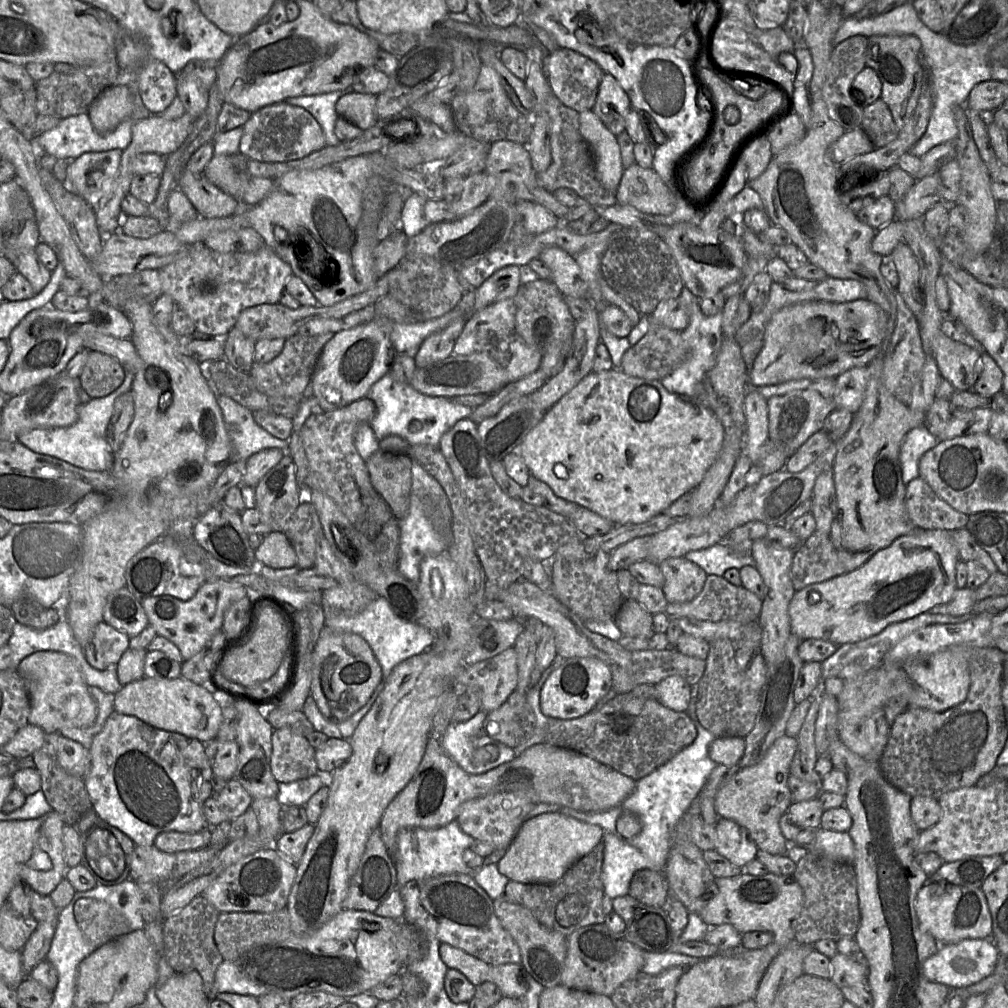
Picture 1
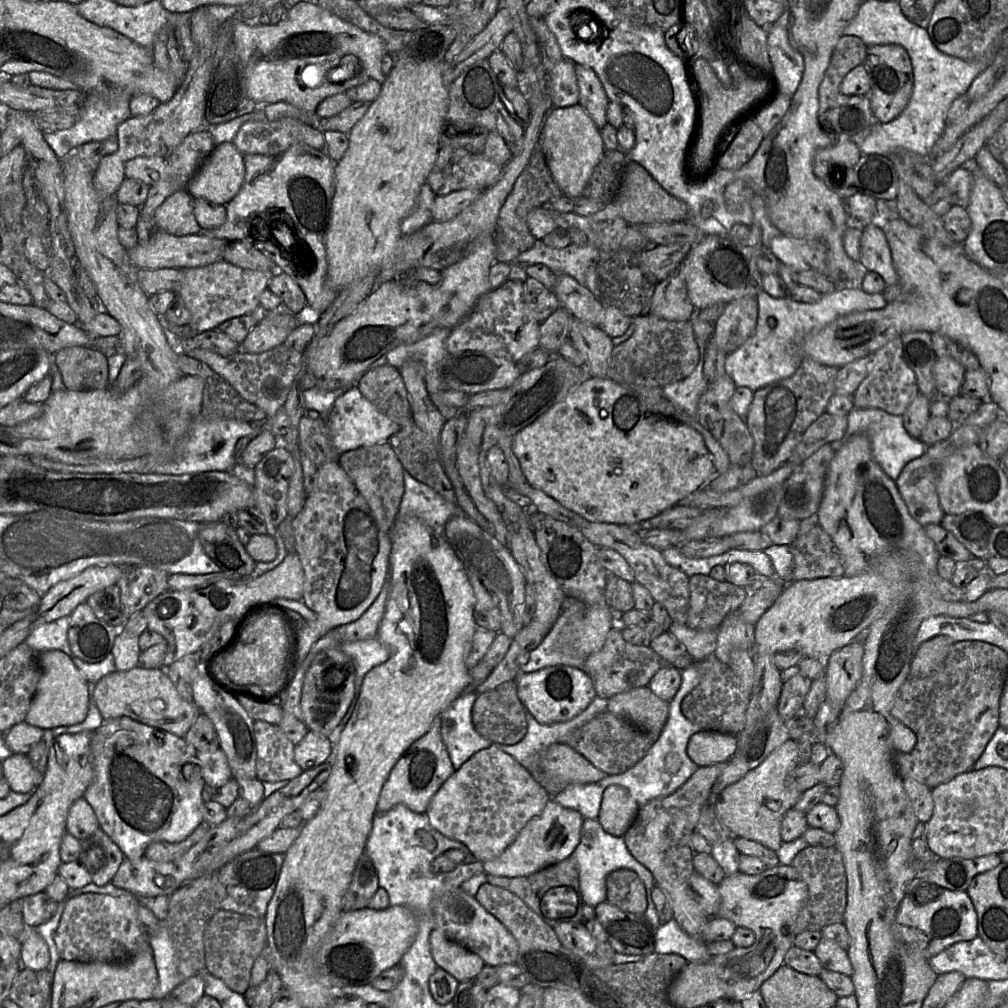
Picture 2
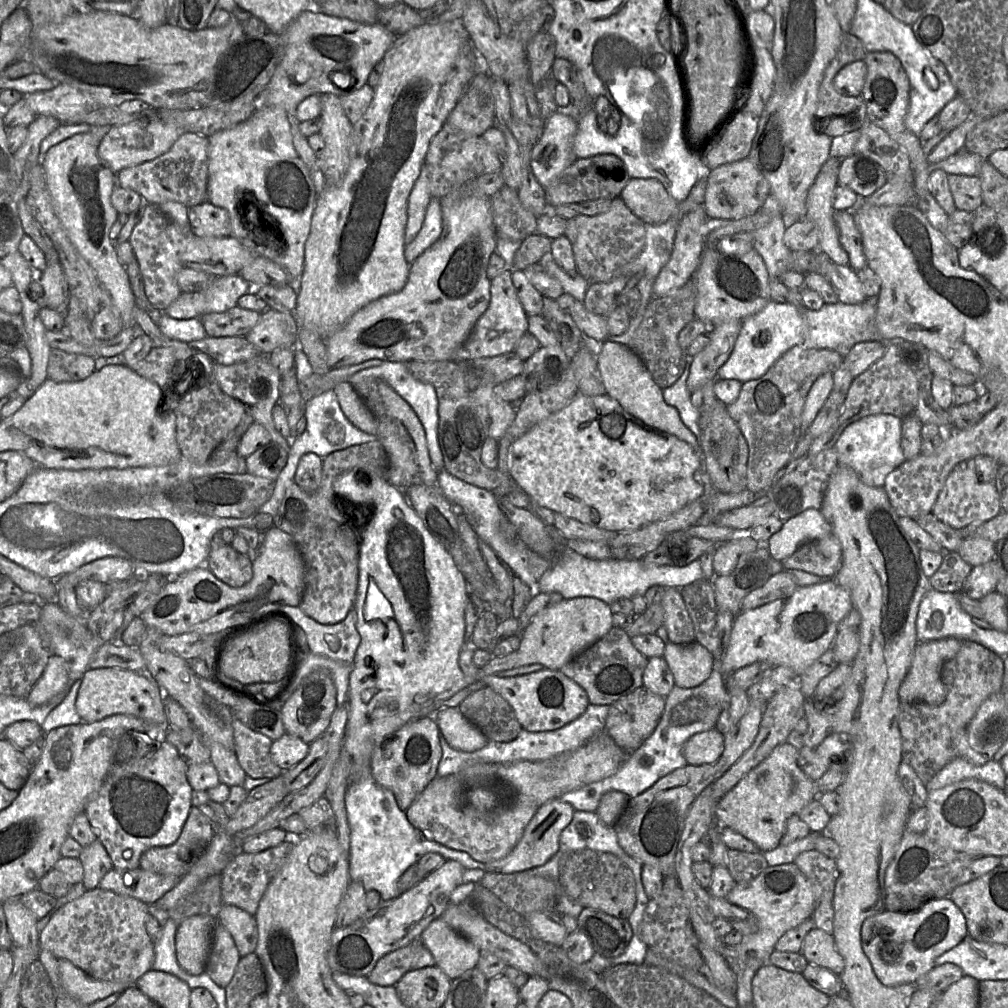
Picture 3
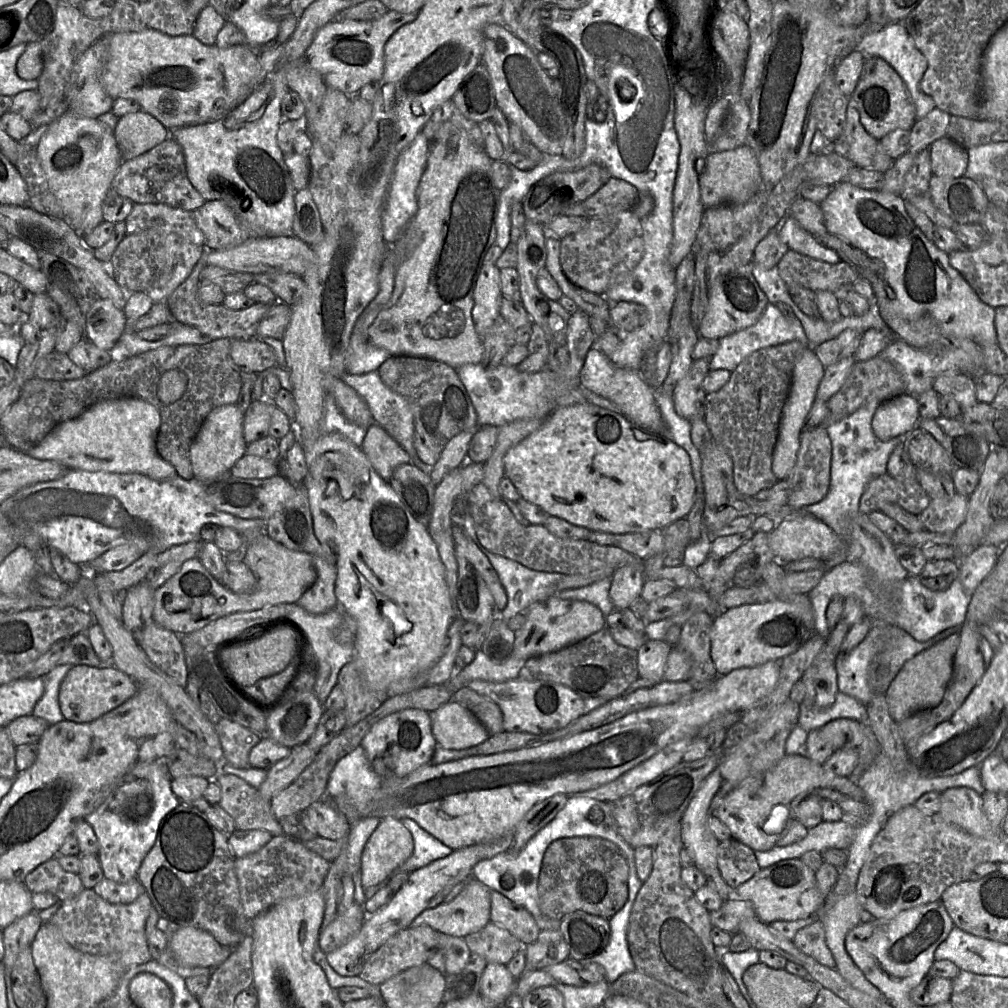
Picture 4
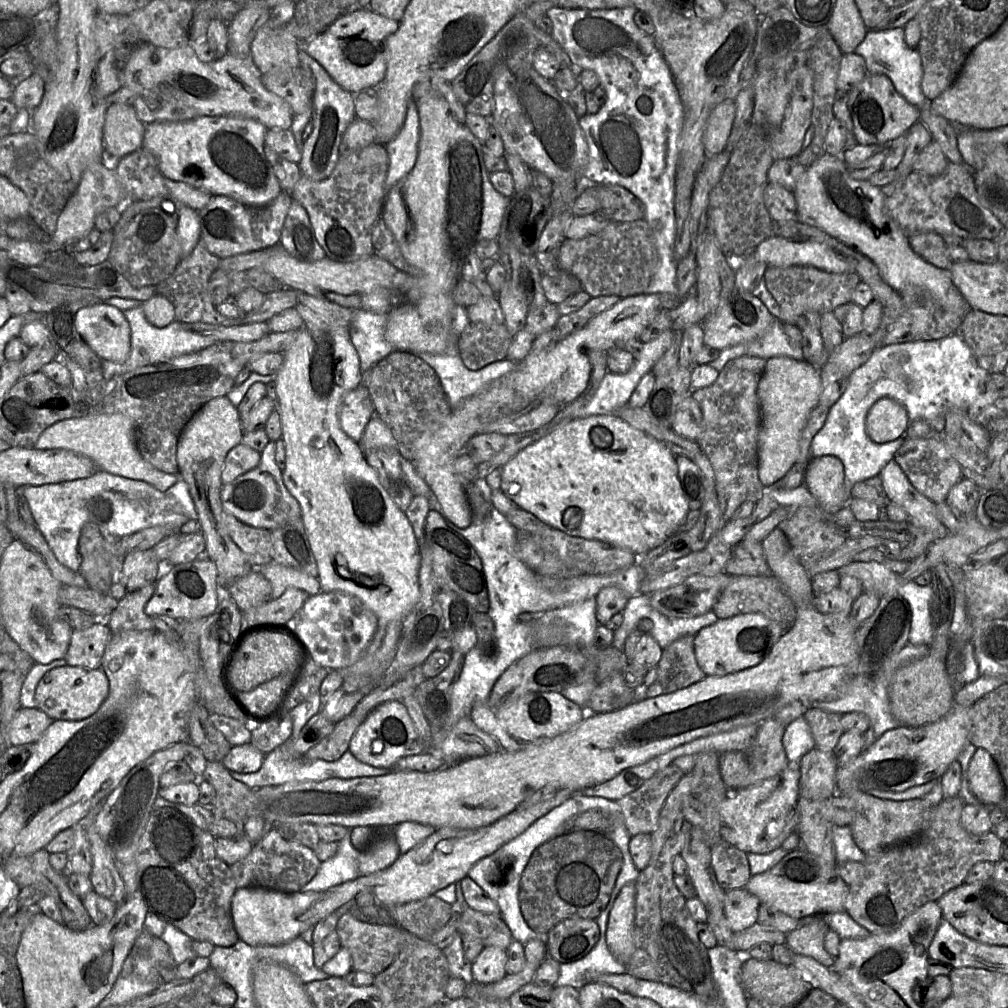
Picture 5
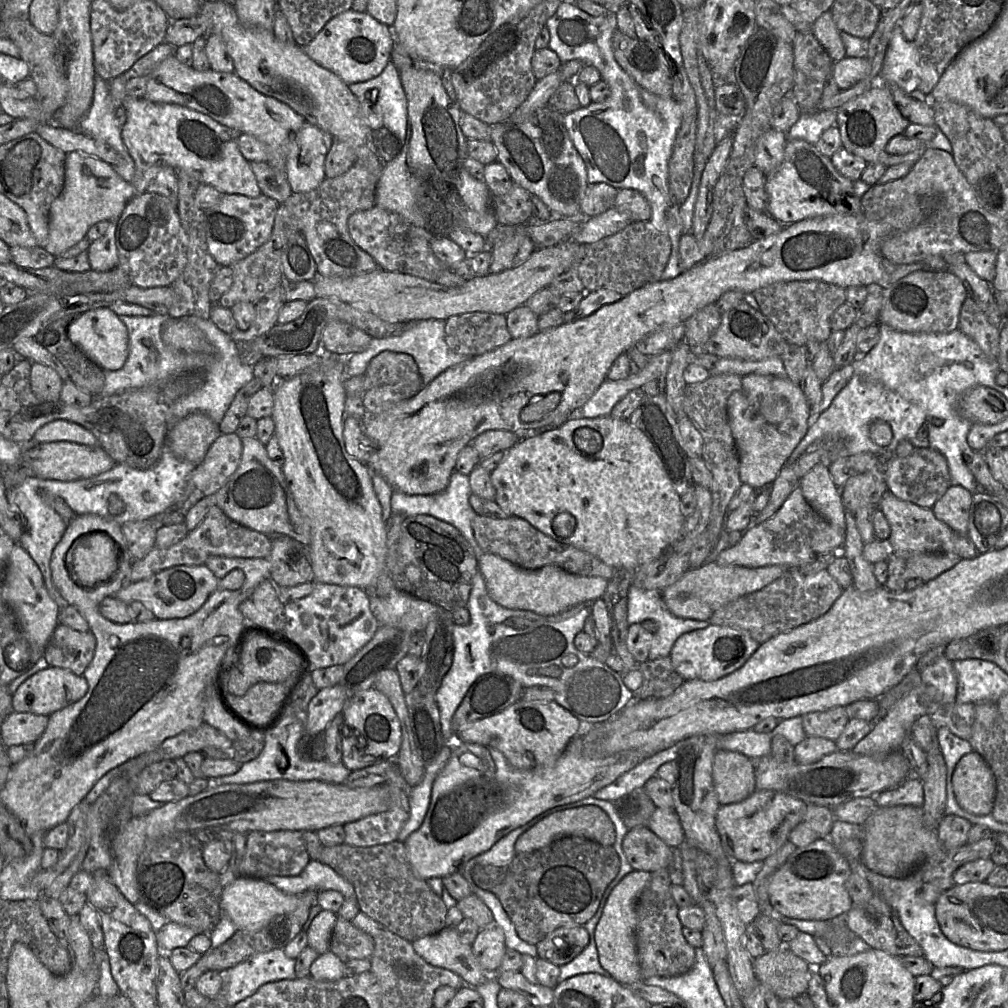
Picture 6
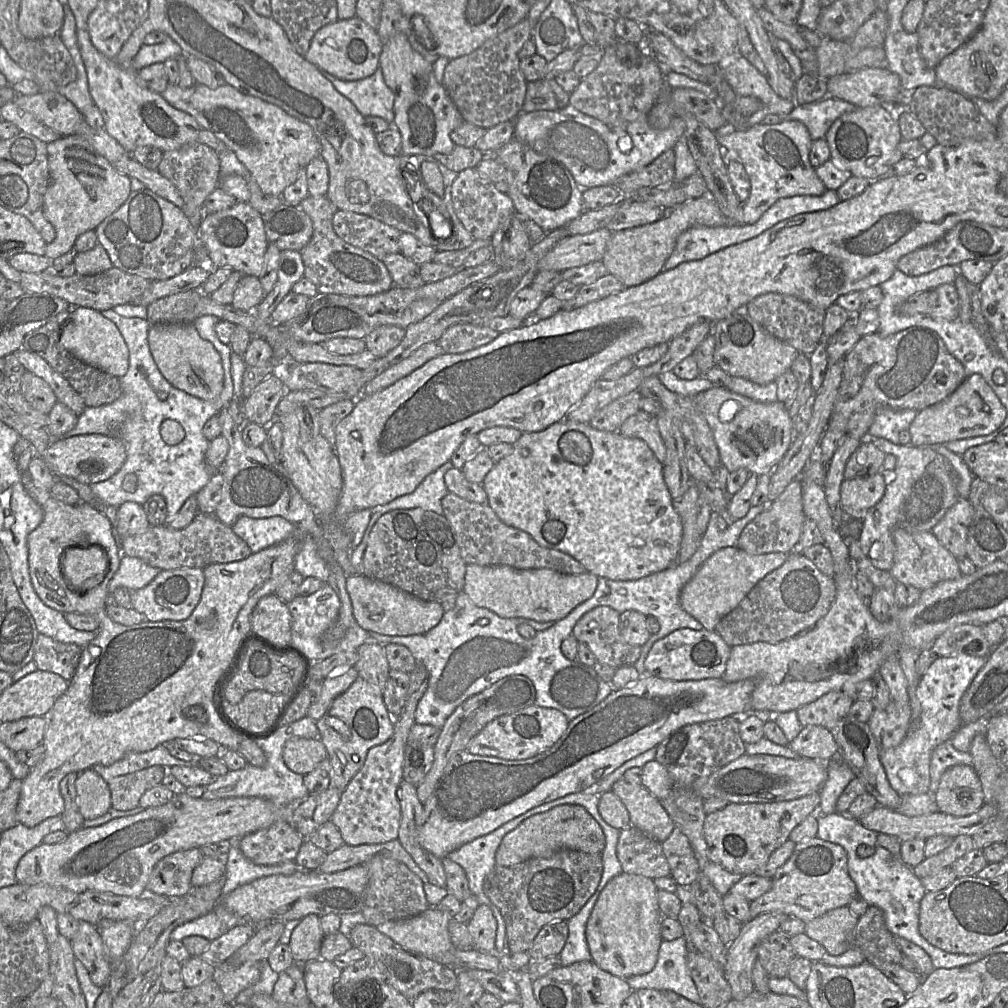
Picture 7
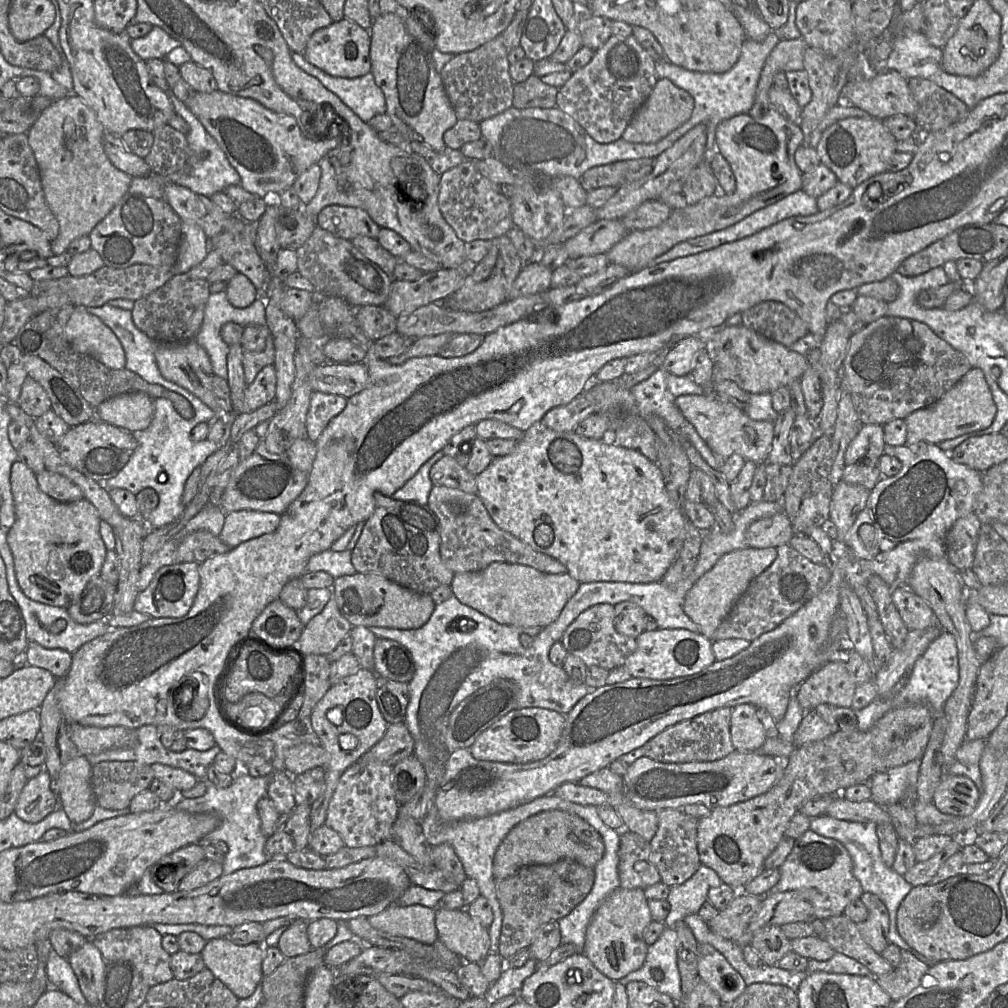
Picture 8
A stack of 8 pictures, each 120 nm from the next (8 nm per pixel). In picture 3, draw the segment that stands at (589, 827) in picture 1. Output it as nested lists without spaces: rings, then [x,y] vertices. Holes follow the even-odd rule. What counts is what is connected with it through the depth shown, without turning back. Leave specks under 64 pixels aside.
[[[560,798],[544,803],[529,821],[514,849],[504,858],[484,864],[484,871],[511,874],[542,866],[558,852],[560,835],[571,822],[574,811],[570,803]]]

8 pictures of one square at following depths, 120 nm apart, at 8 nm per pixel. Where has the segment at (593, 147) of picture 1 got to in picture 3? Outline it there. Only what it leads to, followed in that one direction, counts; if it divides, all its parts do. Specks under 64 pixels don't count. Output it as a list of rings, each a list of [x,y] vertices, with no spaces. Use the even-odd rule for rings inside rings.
[[[559,110],[547,119],[530,161],[533,174],[544,189],[574,162],[572,143],[577,128],[578,122]]]

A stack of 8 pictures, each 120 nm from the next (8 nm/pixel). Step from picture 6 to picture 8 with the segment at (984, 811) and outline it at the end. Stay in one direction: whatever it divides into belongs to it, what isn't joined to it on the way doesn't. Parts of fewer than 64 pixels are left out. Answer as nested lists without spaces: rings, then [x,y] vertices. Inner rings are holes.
[[[945,774],[935,789],[933,802],[943,814],[968,816],[976,808],[981,791],[965,775]]]

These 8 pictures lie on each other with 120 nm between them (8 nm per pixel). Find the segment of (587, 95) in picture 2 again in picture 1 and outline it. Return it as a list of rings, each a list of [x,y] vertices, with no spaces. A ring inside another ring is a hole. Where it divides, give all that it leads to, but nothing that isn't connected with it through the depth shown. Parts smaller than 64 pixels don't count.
[[[604,73],[592,108],[594,114],[616,136],[625,131],[625,117],[632,109],[625,90],[612,75]]]

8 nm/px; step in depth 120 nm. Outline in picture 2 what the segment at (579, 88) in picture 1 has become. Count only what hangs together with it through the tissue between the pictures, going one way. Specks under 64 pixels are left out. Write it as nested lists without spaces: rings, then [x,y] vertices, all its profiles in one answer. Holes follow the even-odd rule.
[[[563,58],[549,73],[549,92],[554,108],[579,104],[579,87],[576,77],[576,64]]]

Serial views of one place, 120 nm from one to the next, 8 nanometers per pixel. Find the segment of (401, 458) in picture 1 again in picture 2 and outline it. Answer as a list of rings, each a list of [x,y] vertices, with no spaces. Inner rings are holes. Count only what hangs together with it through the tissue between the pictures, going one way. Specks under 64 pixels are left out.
[[[378,443],[342,452],[337,462],[367,501],[379,530],[388,533],[400,517],[400,505],[404,494],[405,470],[388,443]]]

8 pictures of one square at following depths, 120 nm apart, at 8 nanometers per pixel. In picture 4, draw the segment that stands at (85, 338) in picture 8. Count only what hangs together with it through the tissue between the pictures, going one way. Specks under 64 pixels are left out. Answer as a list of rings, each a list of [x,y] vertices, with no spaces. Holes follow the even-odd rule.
[[[97,299],[86,313],[86,339],[109,352],[127,328],[125,313],[109,300]]]

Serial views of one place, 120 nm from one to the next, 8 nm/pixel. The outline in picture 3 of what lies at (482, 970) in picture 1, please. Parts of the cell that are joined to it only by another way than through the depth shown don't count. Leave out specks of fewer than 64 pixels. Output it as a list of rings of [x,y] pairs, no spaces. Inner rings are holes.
[[[440,919],[422,932],[421,940],[450,980],[460,977],[478,964],[480,950],[465,936]]]

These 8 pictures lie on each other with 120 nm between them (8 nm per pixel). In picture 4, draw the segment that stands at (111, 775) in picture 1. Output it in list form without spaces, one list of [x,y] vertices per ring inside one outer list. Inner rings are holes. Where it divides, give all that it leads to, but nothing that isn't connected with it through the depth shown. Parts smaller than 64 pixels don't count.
[[[166,759],[137,763],[102,804],[86,816],[85,821],[91,825],[98,839],[98,858],[104,878],[117,883],[127,883],[136,878],[141,862],[155,843],[162,819],[181,802],[173,793],[171,782],[172,778],[168,774]]]

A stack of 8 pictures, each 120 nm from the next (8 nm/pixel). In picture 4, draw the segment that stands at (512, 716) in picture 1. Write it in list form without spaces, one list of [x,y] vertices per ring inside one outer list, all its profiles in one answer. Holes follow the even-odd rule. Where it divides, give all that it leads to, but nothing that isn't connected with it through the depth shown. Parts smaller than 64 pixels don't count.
[[[462,687],[454,693],[452,701],[469,710],[491,735],[504,732],[501,709],[490,698]]]

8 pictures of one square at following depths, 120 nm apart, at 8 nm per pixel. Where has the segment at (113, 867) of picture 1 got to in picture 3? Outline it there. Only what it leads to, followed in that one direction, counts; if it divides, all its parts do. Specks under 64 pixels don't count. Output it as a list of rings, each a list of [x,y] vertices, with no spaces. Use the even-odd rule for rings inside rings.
[[[99,839],[84,847],[79,859],[84,868],[81,884],[87,890],[98,887],[103,877],[113,869],[112,860]]]

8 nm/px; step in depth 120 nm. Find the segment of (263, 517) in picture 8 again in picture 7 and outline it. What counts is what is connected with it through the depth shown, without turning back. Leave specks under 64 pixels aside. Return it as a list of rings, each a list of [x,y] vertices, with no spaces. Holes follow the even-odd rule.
[[[242,516],[231,528],[247,543],[252,553],[279,544],[299,534],[295,524],[280,516],[267,518]]]

